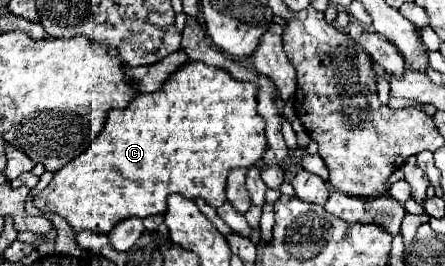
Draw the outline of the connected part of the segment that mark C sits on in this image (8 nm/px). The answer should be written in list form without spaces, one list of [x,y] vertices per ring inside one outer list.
[[[189,61],[187,65],[183,65],[165,85],[161,91],[157,93],[139,93],[133,103],[127,107],[127,109],[115,109],[107,115],[107,123],[105,123],[105,129],[101,131],[101,135],[93,141],[93,145],[81,153],[79,157],[75,157],[73,161],[69,161],[63,169],[59,169],[53,177],[53,181],[39,193],[35,195],[33,199],[33,205],[43,211],[43,213],[57,213],[61,215],[71,227],[75,233],[81,233],[81,231],[91,231],[91,233],[103,233],[107,235],[119,221],[123,219],[129,219],[129,217],[139,217],[139,219],[145,219],[149,215],[163,215],[167,211],[167,197],[173,195],[173,193],[179,193],[179,195],[185,195],[189,199],[197,199],[201,197],[207,205],[211,207],[219,207],[227,201],[225,197],[225,183],[227,183],[227,175],[231,169],[235,167],[253,167],[263,155],[265,155],[265,149],[267,149],[267,141],[265,141],[265,121],[261,121],[261,117],[257,117],[257,87],[253,83],[239,83],[235,81],[233,77],[229,77],[229,73],[225,73],[223,69],[217,69],[217,67],[211,67],[211,65],[205,65],[205,63],[199,63],[199,61]]]

